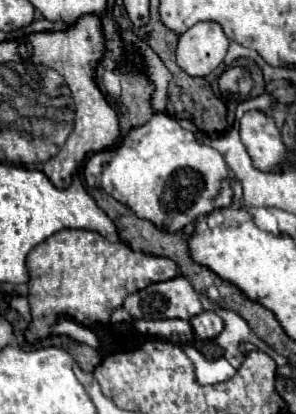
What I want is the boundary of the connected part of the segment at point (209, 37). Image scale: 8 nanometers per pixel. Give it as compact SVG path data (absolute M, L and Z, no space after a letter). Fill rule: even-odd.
M198 22L180 34L176 64L190 76L206 76L224 62L228 44L216 22Z

